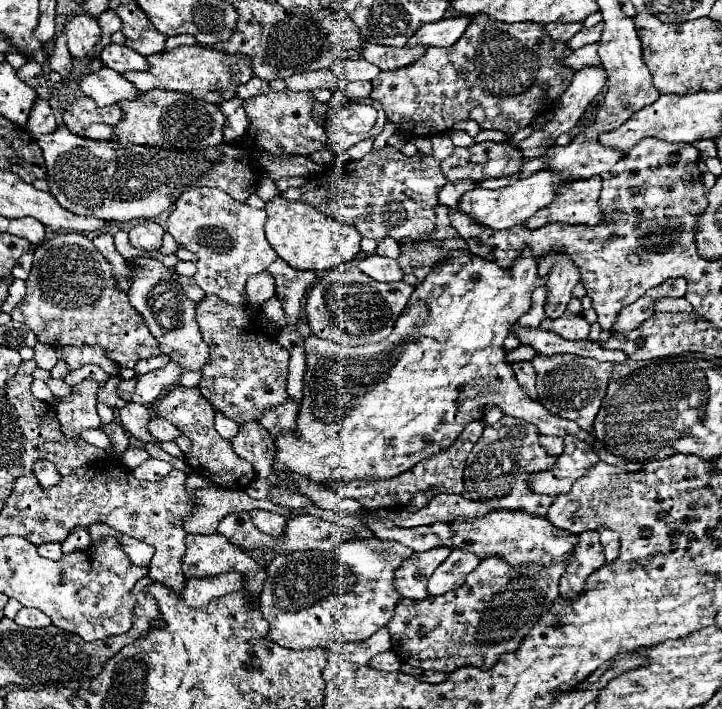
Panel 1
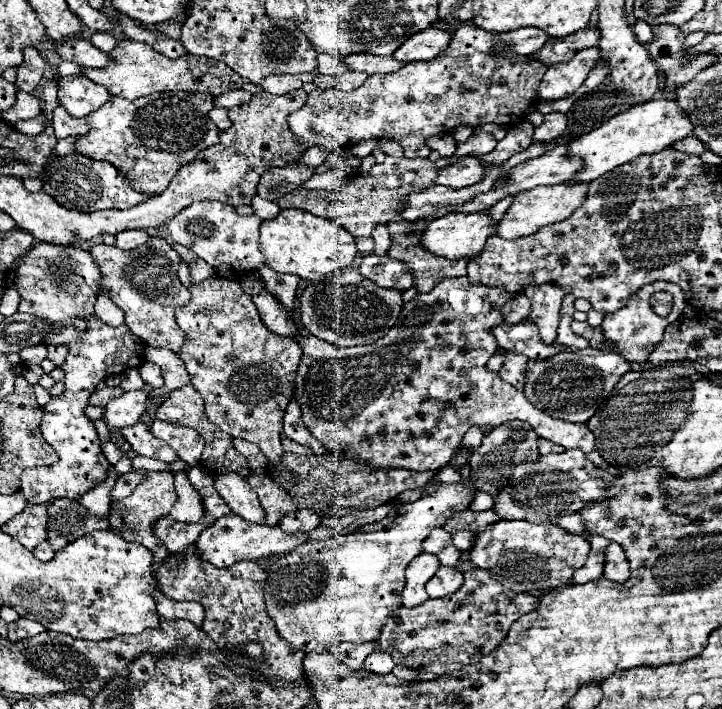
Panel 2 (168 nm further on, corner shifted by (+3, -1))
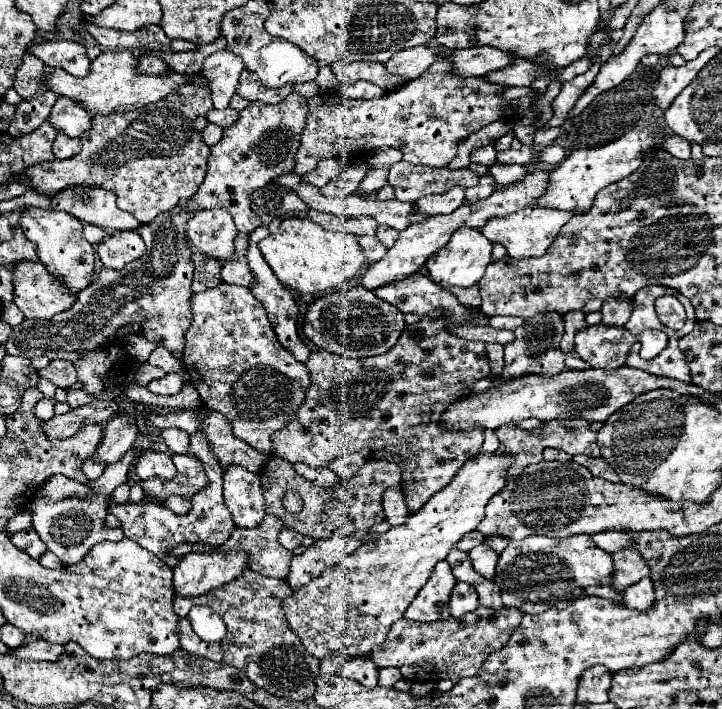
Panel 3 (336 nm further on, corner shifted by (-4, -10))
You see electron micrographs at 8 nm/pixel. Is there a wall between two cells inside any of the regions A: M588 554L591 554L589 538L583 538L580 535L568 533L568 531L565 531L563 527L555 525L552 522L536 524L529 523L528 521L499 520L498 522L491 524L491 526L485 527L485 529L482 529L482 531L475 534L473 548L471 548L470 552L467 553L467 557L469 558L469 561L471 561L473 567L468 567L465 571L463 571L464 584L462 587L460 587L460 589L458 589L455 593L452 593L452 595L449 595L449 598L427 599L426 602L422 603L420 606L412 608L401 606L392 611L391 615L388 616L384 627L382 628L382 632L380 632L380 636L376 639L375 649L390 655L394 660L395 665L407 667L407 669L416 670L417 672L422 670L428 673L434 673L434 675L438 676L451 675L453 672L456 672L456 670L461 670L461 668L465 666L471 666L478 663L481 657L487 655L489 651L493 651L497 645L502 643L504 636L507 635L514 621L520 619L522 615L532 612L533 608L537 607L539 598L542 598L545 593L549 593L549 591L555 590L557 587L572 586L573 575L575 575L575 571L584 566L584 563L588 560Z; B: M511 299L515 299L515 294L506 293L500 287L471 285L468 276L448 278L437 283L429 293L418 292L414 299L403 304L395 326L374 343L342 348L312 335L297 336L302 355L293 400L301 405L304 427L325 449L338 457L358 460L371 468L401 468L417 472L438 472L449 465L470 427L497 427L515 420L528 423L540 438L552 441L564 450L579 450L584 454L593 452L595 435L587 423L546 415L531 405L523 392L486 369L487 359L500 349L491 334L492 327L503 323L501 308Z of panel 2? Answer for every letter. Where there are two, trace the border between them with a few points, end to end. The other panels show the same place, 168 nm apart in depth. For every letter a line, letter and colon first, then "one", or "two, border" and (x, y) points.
A: two, border (473, 567), (485, 569), (500, 583), (516, 593), (528, 592), (538, 598)
B: one

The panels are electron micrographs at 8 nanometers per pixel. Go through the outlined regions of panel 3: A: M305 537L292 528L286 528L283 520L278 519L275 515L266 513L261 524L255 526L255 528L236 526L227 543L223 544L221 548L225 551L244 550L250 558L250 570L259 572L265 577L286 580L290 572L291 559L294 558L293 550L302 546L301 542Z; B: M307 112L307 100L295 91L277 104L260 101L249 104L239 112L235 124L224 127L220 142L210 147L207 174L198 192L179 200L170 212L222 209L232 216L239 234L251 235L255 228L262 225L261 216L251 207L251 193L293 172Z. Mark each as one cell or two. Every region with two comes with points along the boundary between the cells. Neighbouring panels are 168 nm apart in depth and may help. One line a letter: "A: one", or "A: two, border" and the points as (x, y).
A: two, border (285, 526), (278, 534), (277, 539), (286, 549), (292, 552)
B: one

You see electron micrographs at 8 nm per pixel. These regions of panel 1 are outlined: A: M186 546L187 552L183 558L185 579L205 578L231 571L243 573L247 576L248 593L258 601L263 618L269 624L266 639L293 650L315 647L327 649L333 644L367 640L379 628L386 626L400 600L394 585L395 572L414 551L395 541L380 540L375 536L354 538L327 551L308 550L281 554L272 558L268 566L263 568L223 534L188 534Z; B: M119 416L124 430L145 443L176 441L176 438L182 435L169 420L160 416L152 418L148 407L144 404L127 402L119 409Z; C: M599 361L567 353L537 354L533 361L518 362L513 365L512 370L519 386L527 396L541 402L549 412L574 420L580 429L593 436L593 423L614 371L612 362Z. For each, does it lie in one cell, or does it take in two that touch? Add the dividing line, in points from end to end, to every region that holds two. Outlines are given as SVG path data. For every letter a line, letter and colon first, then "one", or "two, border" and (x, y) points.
A: two, border (266, 568), (266, 576), (257, 599)
B: two, border (151, 416), (145, 426), (146, 430), (157, 441)
C: two, border (532, 361), (535, 381), (538, 400)

